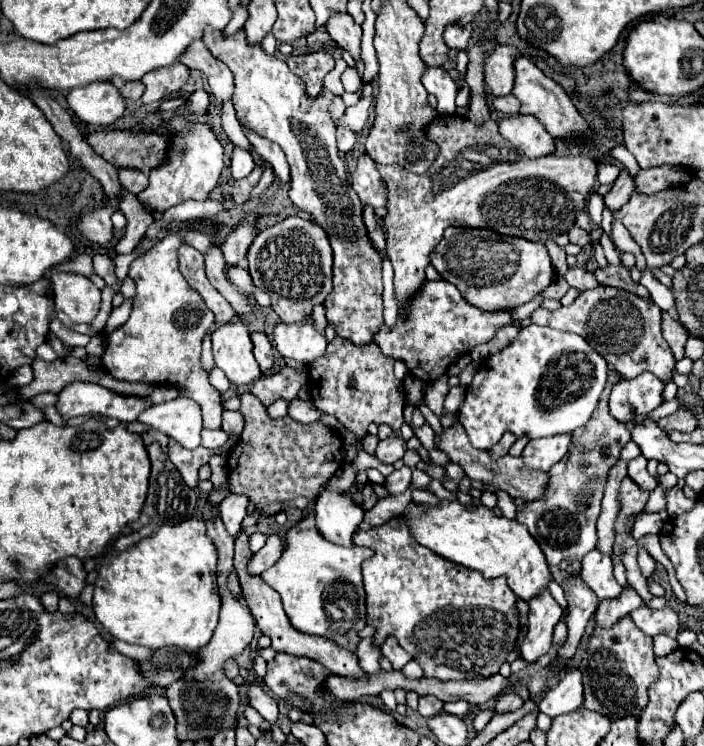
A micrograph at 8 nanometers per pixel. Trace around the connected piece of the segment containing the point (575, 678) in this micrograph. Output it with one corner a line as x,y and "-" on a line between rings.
571,666
561,674
559,684
551,688
547,696
539,702
539,710
555,718
579,710
581,704
583,704
583,672
581,668

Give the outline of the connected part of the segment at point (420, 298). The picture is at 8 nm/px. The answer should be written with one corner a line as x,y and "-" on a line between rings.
437,280
437,282
425,282
421,292
409,304
403,320
399,320
393,330
383,326
377,332
375,342
379,344
385,356
391,356
395,360
405,360
409,372
415,378
433,382
445,372
449,362
453,362
459,354
467,354
475,346
489,342
499,328
519,326
519,324
521,322
513,320
511,312
479,312
479,308
463,300
455,284
447,280

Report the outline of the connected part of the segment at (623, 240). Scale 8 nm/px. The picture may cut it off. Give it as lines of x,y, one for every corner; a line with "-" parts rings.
615,212
615,220
613,220
613,232
611,232
611,240
613,244
621,250
621,252
633,252
637,258
637,264
641,270
645,270
645,258
641,254
641,248
635,244
635,240
631,238
631,234
627,232
627,228
619,222
617,212

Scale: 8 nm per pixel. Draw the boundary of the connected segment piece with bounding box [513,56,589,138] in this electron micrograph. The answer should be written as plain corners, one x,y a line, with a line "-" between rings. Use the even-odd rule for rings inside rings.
527,56
515,58
515,96
521,102
521,114
533,114
539,118
539,122
547,128
547,132
553,138
563,138
563,136
577,136
577,134
587,134
587,124
583,122
579,110
571,102
569,94
565,94
563,86
551,80
543,70
535,66
535,62

